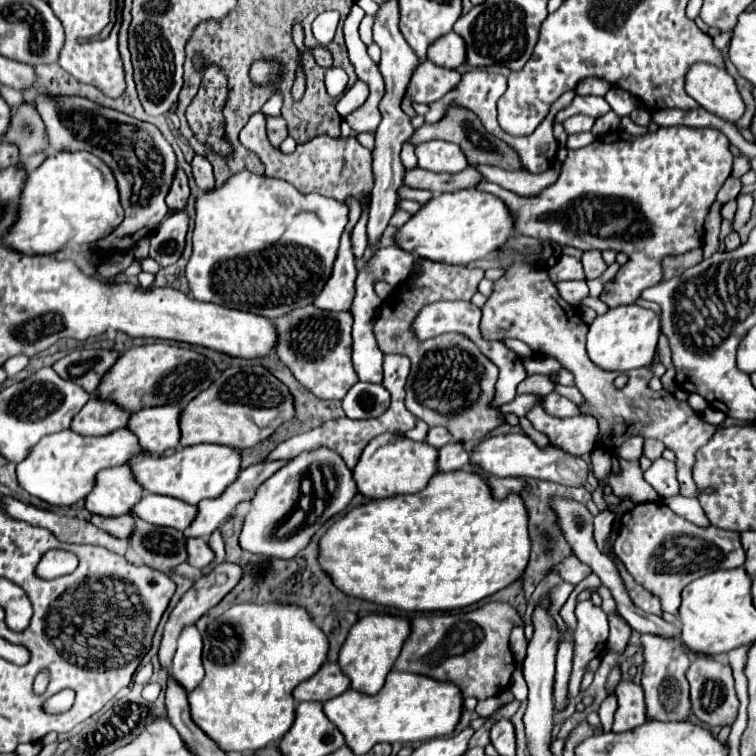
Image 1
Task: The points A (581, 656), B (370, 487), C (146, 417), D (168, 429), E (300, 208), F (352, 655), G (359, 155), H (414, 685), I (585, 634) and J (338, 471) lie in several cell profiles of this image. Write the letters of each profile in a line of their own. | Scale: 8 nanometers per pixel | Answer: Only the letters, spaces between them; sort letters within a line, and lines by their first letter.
A I
B
C D
E
F
G
H
J

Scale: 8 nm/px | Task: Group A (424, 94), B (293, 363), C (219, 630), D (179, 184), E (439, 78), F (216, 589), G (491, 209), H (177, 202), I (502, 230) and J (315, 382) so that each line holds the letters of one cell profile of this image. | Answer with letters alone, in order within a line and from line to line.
A E
B J
C
D H
F
G I

